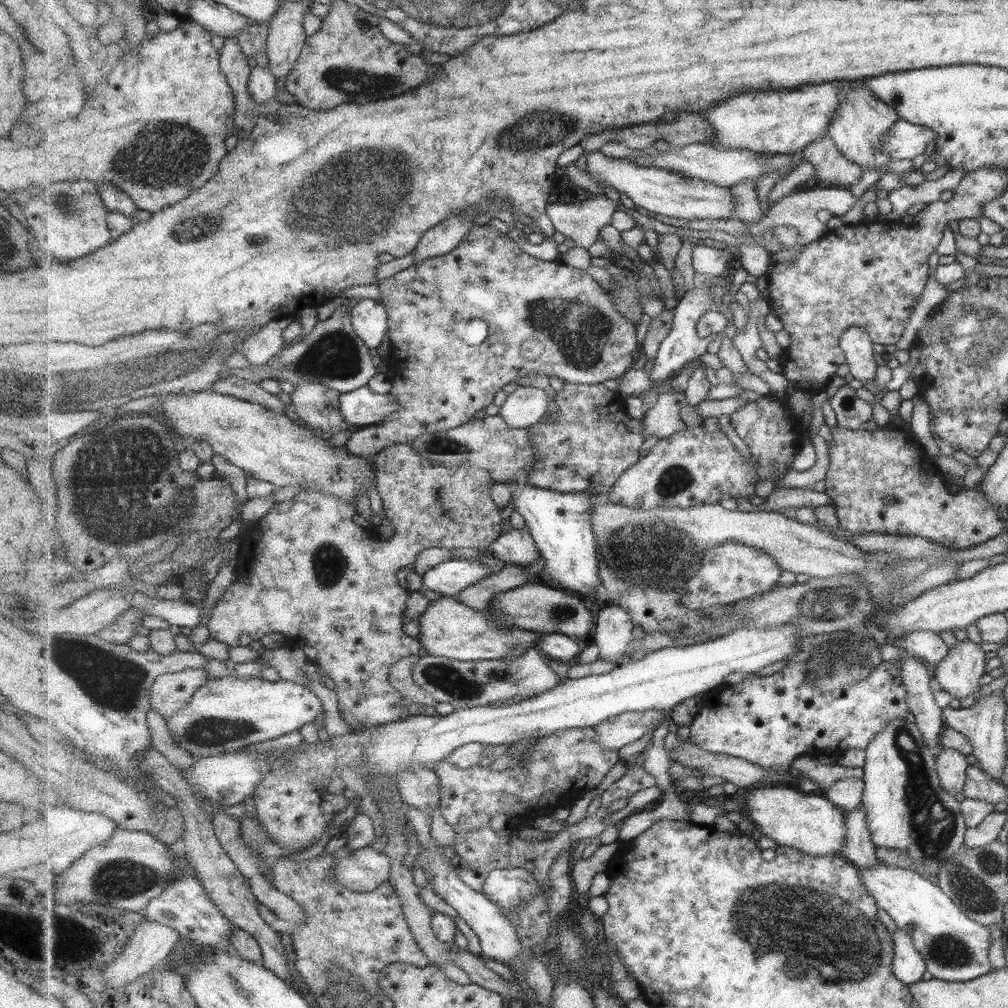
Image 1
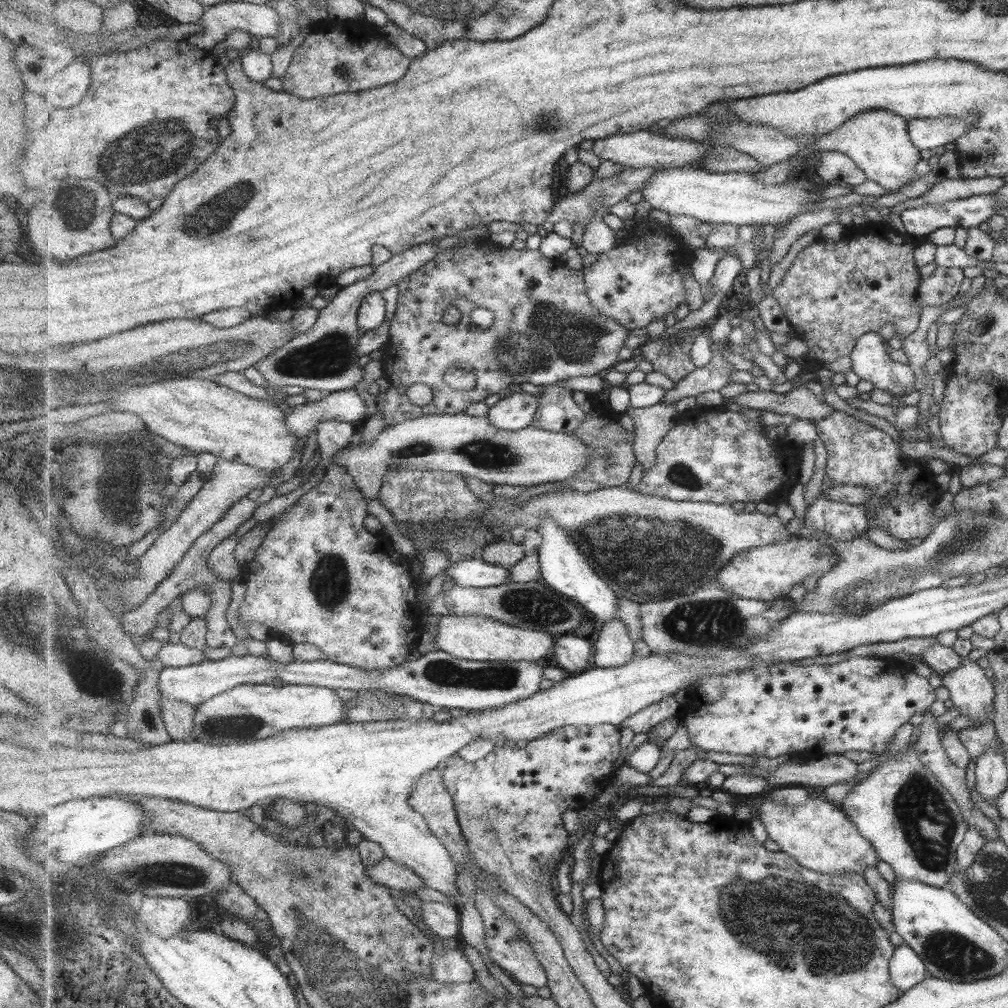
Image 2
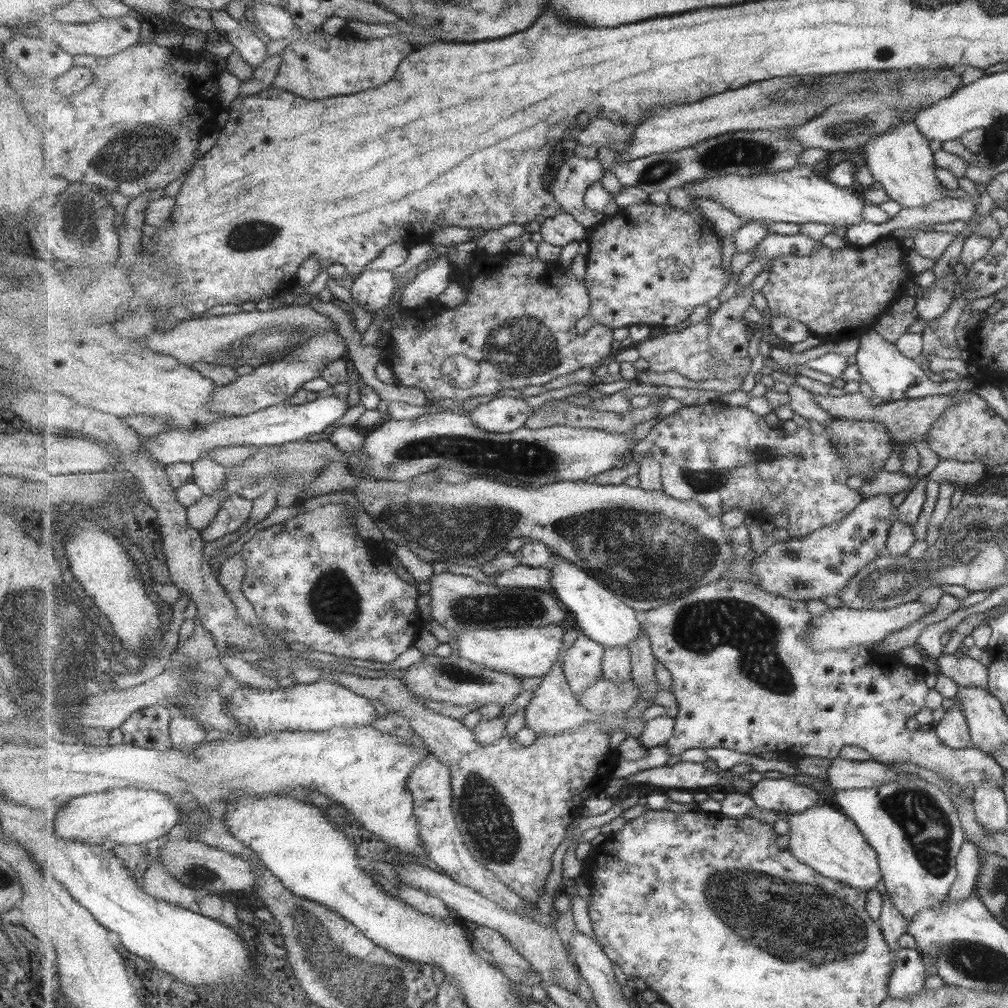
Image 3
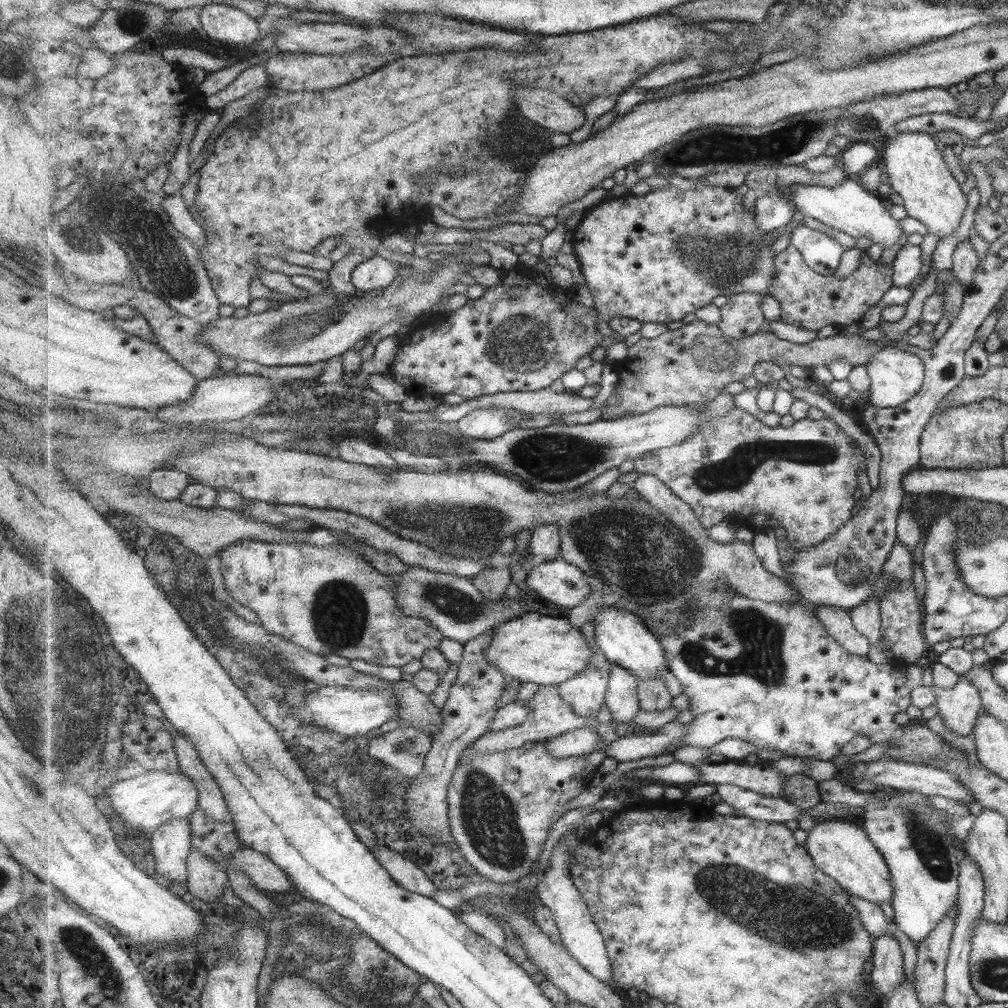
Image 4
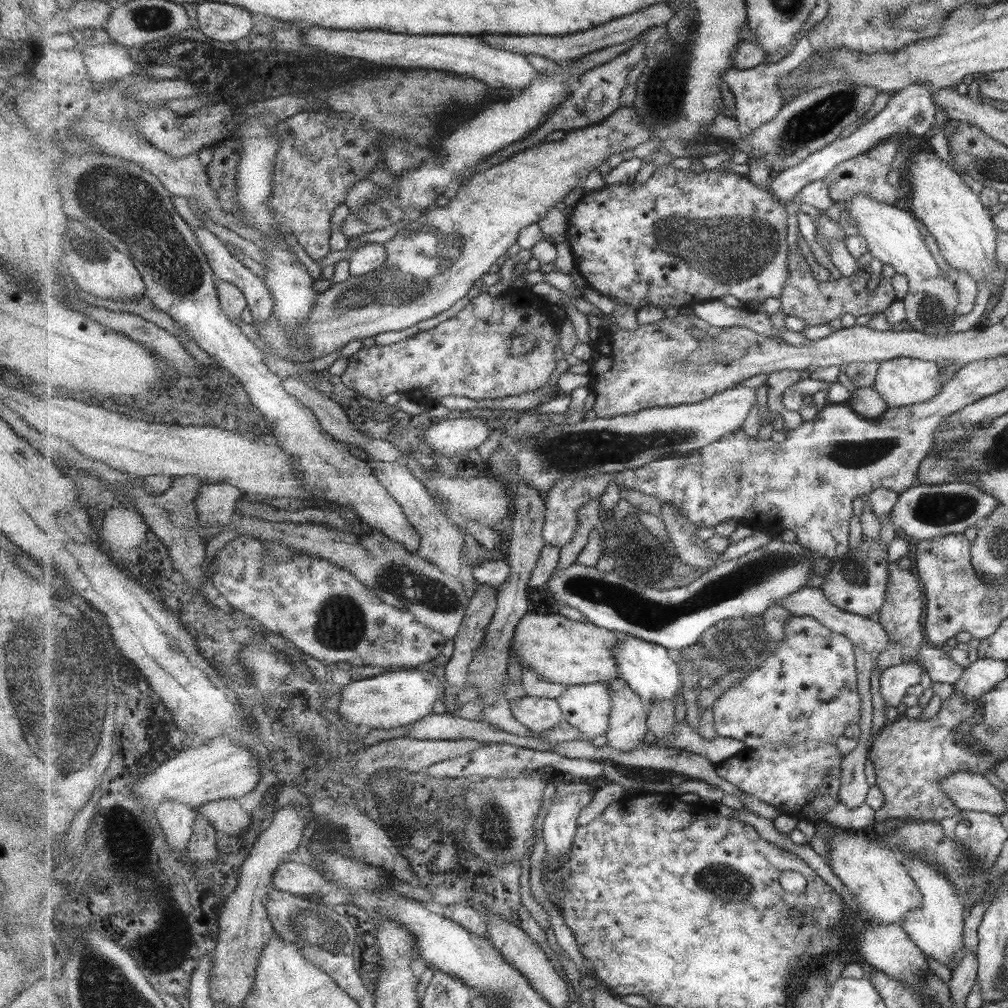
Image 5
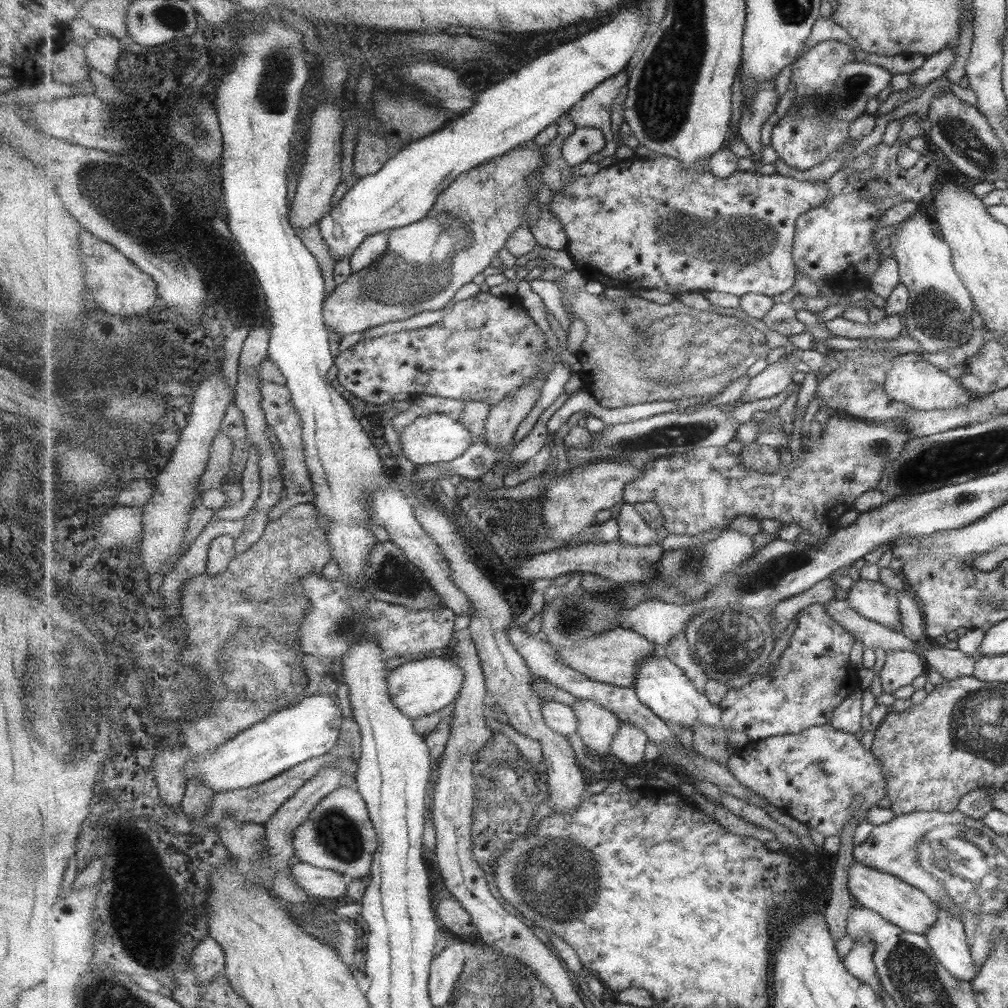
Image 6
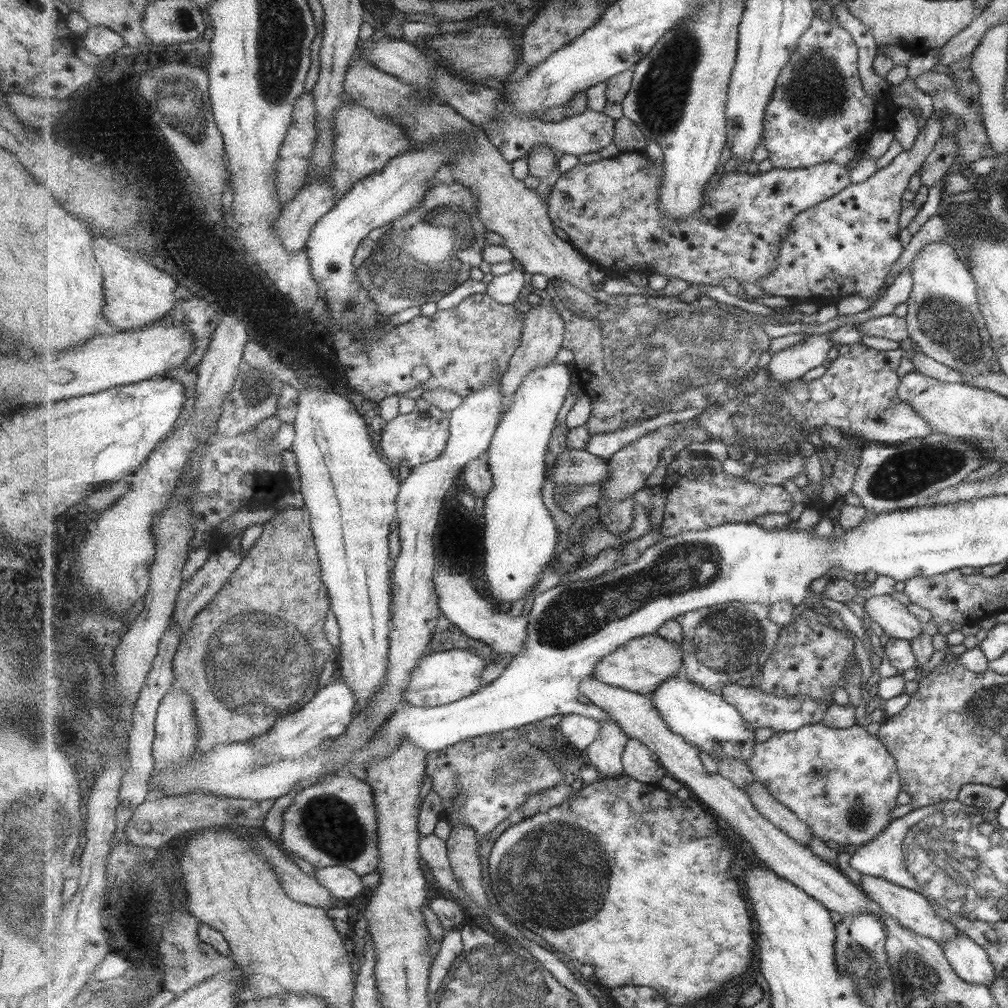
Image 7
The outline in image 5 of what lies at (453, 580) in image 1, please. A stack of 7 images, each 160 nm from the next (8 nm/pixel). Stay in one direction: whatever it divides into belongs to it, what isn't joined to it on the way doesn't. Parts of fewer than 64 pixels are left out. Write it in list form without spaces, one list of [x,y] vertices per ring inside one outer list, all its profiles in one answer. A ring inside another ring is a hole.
[[[771,541],[749,554],[745,554],[729,562],[721,562],[719,566],[712,568],[710,572],[705,573],[697,582],[685,588],[675,590],[657,590],[648,586],[635,586],[635,582],[621,578],[617,574],[603,574],[596,567],[589,568],[583,564],[573,564],[569,568],[563,568],[555,572],[548,580],[548,596],[558,603],[565,603],[585,614],[587,619],[596,626],[622,633],[629,633],[647,642],[654,642],[661,646],[666,646],[674,651],[681,651],[688,646],[697,645],[700,642],[703,633],[707,629],[719,625],[719,622],[759,616],[764,614],[772,606],[777,605],[779,600],[797,592],[803,588],[807,580],[815,573],[812,570],[814,561],[819,562],[825,557],[819,557],[811,553],[803,544]]]

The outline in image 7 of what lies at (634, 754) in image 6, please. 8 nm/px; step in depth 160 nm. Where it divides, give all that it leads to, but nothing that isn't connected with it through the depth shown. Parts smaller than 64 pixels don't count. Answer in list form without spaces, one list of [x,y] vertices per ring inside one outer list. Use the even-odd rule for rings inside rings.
[[[629,739],[622,761],[624,774],[639,782],[658,783],[663,776],[669,776],[668,770],[659,761],[653,760],[653,751],[639,739]]]

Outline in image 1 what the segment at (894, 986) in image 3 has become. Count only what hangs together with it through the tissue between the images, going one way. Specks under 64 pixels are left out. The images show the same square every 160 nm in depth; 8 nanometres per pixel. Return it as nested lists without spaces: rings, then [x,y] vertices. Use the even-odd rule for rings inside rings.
[[[895,929],[892,934],[894,935],[893,973],[899,981],[908,985],[921,981],[921,974],[925,972],[926,966],[914,947],[912,936],[899,929]]]

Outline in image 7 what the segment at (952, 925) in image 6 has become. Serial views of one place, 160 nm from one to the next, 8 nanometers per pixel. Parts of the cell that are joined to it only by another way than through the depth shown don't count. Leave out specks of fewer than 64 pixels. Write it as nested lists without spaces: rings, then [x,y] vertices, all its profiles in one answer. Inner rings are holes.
[[[957,931],[939,945],[945,960],[960,979],[986,987],[994,980],[994,966],[991,966],[986,951],[963,934],[963,931]]]

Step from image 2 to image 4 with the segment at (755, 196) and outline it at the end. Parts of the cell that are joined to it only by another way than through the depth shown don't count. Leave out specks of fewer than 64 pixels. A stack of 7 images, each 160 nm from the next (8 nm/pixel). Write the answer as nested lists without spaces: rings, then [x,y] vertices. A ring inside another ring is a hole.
[[[845,178],[836,187],[795,185],[792,191],[791,201],[803,216],[815,218],[830,228],[849,234],[853,239],[863,237],[869,240],[869,244],[881,243],[885,248],[895,243],[902,234],[897,220],[890,217],[889,210],[883,207],[876,194],[865,190],[856,180]]]

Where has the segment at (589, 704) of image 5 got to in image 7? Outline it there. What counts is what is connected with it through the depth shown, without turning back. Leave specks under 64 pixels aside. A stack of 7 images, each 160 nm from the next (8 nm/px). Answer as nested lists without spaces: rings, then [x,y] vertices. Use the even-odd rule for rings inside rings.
[[[599,721],[600,733],[586,748],[591,766],[604,778],[617,778],[624,774],[622,756],[630,736],[615,721]]]

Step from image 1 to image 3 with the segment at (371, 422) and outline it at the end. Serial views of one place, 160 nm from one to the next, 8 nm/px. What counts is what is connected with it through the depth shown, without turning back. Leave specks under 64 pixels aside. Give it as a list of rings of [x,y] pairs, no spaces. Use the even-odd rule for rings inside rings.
[[[326,392],[308,403],[300,405],[279,403],[245,416],[227,416],[223,420],[218,420],[197,430],[171,429],[166,431],[164,435],[159,435],[157,439],[150,439],[151,436],[146,437],[146,442],[142,444],[142,447],[152,459],[163,463],[165,466],[178,462],[194,463],[205,457],[207,450],[217,448],[217,446],[255,445],[257,447],[271,447],[304,441],[307,436],[319,434],[327,426],[341,420],[345,416],[345,412],[349,410],[350,407],[346,400]]]

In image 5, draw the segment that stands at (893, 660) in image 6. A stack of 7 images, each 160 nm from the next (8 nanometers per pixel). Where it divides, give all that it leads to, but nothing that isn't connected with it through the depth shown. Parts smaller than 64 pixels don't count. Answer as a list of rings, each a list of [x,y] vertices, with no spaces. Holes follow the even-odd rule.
[[[902,662],[881,670],[879,694],[886,706],[896,708],[902,702],[902,696],[912,685],[918,685],[921,665],[913,662]]]

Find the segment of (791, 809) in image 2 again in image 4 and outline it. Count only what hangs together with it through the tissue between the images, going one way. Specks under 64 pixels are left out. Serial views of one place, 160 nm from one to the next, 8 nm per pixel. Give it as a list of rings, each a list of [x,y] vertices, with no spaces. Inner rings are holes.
[[[824,820],[808,832],[804,846],[815,864],[839,884],[851,891],[851,896],[863,898],[879,905],[890,902],[893,897],[893,887],[890,885],[889,868],[879,851],[870,843],[866,833],[856,823],[843,820]]]

